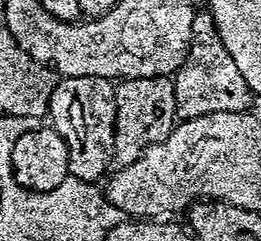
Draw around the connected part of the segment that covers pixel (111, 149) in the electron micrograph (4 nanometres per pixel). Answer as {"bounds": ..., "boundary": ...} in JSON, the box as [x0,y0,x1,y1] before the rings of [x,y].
{"bounds":[58,76,118,184],"boundary":[[[98,76],[69,78],[65,86],[58,90],[58,102],[64,105],[64,114],[68,117],[66,134],[74,143],[72,152],[73,179],[89,184],[99,183],[100,177],[111,171],[112,157],[116,154],[116,130],[118,134],[118,90],[113,80]]]}

